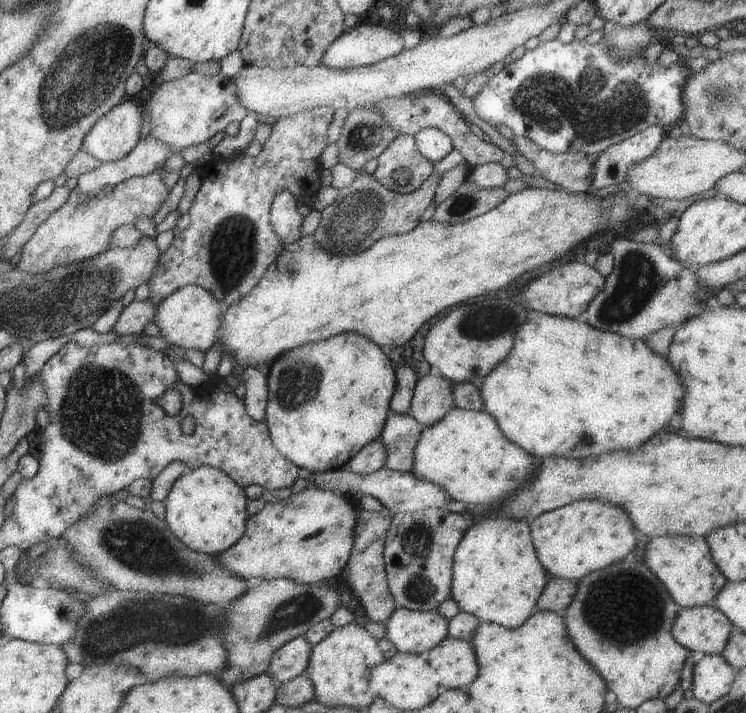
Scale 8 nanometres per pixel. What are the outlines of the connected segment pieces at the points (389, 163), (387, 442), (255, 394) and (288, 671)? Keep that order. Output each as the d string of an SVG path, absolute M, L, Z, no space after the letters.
M399 135L392 140L392 143L378 156L378 168L373 177L392 192L402 195L415 192L434 173L435 164L426 160L416 147L412 135Z
M390 411L380 436L388 452L385 468L400 473L411 473L414 464L414 448L424 430L425 427L409 414L396 414Z
M256 367L244 368L243 373L246 396L244 404L250 418L256 422L265 421L265 413L269 398L268 378Z
M304 636L290 640L272 654L267 674L272 676L277 684L285 684L300 676L309 666L312 648L313 645Z

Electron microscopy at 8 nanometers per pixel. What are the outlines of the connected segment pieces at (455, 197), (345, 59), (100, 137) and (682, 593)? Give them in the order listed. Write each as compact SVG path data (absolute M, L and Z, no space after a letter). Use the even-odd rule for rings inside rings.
M466 181L436 206L430 220L440 224L462 224L492 210L502 200L506 200L506 196L509 194L502 187L480 188Z
M361 20L352 30L344 32L330 44L321 64L334 69L361 68L392 58L392 56L400 54L403 49L405 49L403 38L396 30L388 27L386 23L369 24Z
M126 97L96 120L82 140L82 149L102 163L122 160L139 144L144 120L143 106Z
M662 536L655 537L652 540L645 539L646 542L652 544L648 556L646 556L646 564L652 568L652 572L658 576L661 584L668 590L670 597L681 608L694 608L702 606L706 603L713 604L714 600L720 592L720 589L727 583L726 577L722 571L716 566L712 560L711 550L706 539L701 536Z

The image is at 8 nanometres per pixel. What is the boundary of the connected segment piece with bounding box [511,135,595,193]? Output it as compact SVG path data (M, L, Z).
M514 135L511 141L544 180L557 184L570 193L593 191L594 166L588 160L588 155L582 152L552 154L538 148L524 136Z

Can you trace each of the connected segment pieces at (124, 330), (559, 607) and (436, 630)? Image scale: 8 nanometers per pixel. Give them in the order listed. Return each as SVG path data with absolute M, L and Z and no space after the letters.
M149 299L128 304L122 310L119 320L114 326L114 334L122 337L123 335L144 333L145 327L156 320L156 308L157 306Z
M550 576L547 588L544 588L544 592L538 600L537 609L563 614L566 608L572 604L572 600L576 596L576 588L578 588L576 581Z
M397 608L390 616L386 639L402 653L423 654L448 637L450 622L437 611Z

